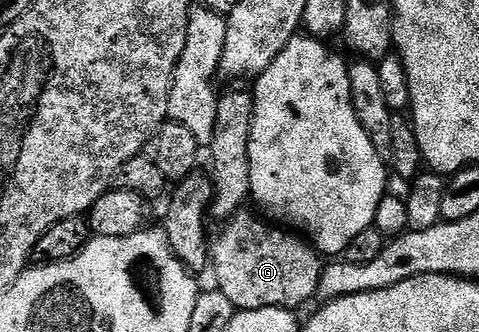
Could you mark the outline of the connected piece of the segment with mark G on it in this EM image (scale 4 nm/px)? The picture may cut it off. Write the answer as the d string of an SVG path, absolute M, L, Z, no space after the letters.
M243 210L220 227L223 229L219 237L214 237L210 245L209 264L213 270L215 267L214 283L241 312L262 308L299 310L302 304L318 297L324 257L302 235L263 220Z

